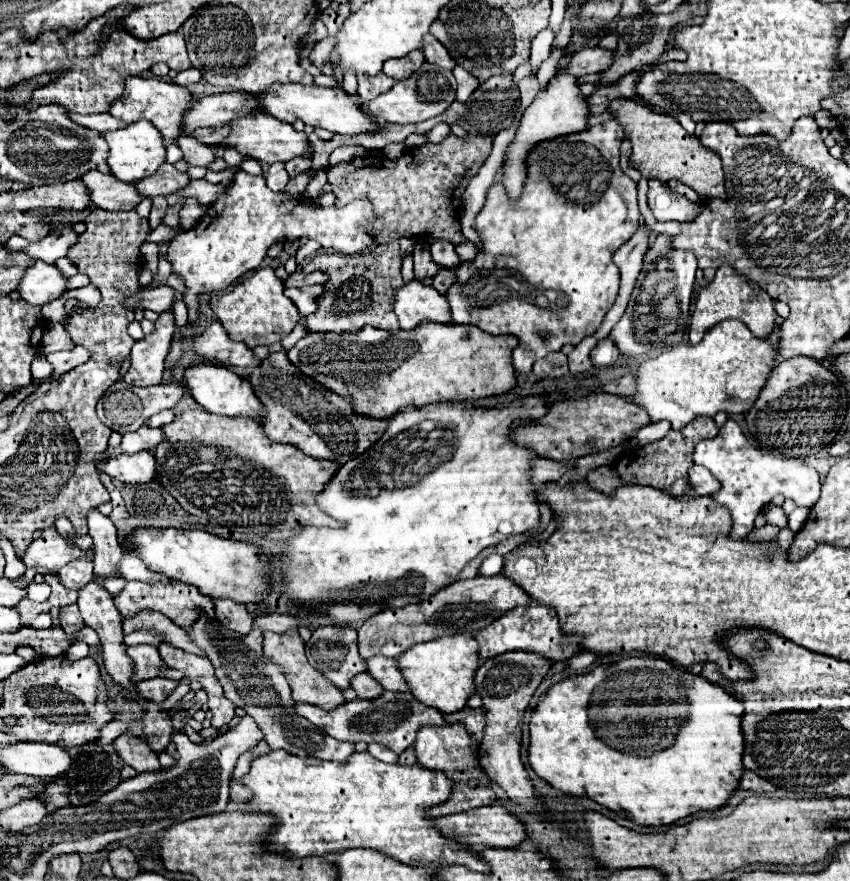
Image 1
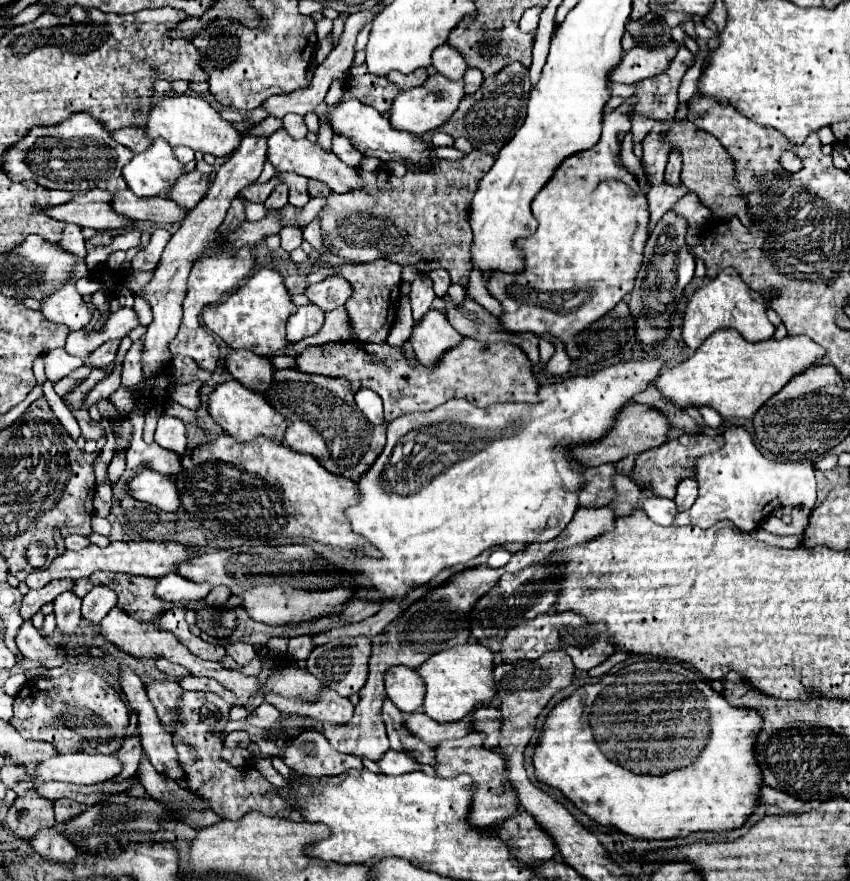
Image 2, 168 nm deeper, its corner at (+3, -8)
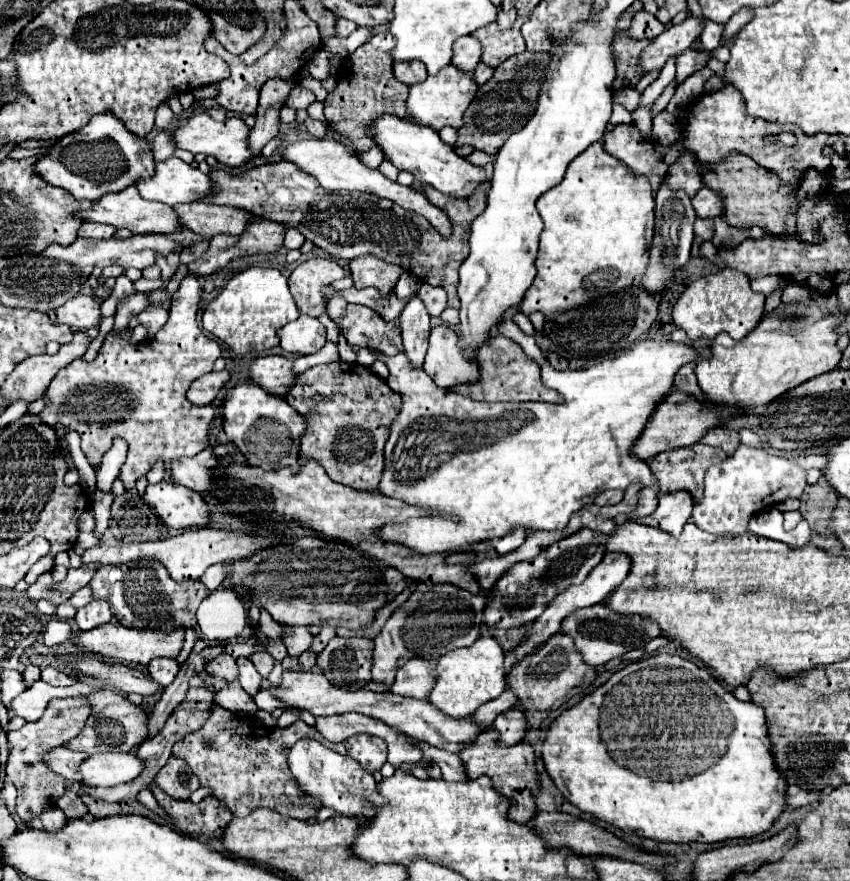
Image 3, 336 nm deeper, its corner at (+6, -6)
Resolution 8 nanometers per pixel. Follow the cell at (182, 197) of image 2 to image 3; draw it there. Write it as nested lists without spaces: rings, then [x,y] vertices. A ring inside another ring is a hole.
[[[284,160],[278,164],[264,164],[234,174],[228,170],[210,170],[208,176],[212,192],[204,198],[204,202],[244,208],[252,214],[280,224],[288,222],[296,226],[306,240],[312,240],[318,248],[334,258],[352,260],[364,254],[374,254],[384,262],[402,266],[420,282],[442,286],[448,294],[448,306],[460,306],[456,294],[458,268],[460,262],[464,262],[464,258],[468,256],[468,226],[472,224],[472,218],[476,218],[476,214],[484,210],[484,182],[480,182],[474,194],[466,198],[440,194],[436,188],[424,186],[424,196],[442,212],[446,212],[452,224],[450,236],[442,236],[424,216],[404,210],[390,200],[364,192],[324,192],[316,178],[300,172],[298,166],[292,166]]]

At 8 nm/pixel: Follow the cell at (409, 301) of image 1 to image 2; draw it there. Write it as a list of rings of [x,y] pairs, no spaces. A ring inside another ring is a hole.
[[[429,310],[429,314],[413,328],[409,338],[417,360],[427,368],[433,368],[439,362],[439,356],[455,348],[455,344],[461,344],[461,340],[463,336],[439,310]]]

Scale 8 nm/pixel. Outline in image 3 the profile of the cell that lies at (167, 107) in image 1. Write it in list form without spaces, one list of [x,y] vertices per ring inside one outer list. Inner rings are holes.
[[[200,112],[200,114],[192,114],[184,126],[176,126],[172,130],[172,144],[176,148],[186,148],[192,154],[202,152],[202,154],[214,156],[220,164],[236,168],[252,158],[252,152],[248,150],[248,144],[246,144],[248,132],[250,132],[250,128],[240,118],[228,118],[224,122],[214,122],[208,114]]]

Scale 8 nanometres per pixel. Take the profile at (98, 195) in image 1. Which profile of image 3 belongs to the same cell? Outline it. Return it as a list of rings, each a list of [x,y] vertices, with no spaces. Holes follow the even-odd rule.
[[[190,202],[176,204],[174,212],[178,214],[178,222],[200,236],[216,236],[216,234],[238,234],[246,228],[252,214],[248,210],[240,210],[234,206],[216,206],[206,202]]]

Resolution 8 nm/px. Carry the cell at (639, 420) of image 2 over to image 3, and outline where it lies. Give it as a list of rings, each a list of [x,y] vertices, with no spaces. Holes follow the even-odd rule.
[[[678,390],[670,392],[660,404],[656,404],[656,410],[648,418],[642,434],[632,444],[630,454],[640,458],[640,460],[650,460],[652,456],[656,456],[664,450],[672,450],[672,448],[680,448],[680,446],[692,446],[702,438],[702,434],[708,428],[718,426],[718,424],[724,426],[726,420],[718,422],[718,414],[720,414],[720,408],[716,408],[712,404],[702,404],[696,398],[692,398],[684,392],[678,392]]]

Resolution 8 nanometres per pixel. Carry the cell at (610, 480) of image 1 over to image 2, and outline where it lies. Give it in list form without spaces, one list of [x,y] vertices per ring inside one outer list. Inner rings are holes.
[[[615,476],[613,482],[615,482],[617,498],[609,506],[617,512],[617,516],[625,516],[625,514],[629,516],[629,512],[635,512],[639,508],[641,488],[633,480],[629,480],[625,476]]]

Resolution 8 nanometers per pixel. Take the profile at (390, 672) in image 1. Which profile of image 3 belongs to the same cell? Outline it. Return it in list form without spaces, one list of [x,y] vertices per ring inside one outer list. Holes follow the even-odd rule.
[[[412,658],[412,662],[406,662],[398,672],[396,680],[390,688],[392,694],[404,696],[404,698],[428,698],[434,682],[430,662],[424,662],[420,658]]]

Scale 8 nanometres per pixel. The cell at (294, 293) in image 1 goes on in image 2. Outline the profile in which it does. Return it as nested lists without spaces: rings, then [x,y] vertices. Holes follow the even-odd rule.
[[[301,306],[297,310],[297,314],[293,314],[289,320],[287,320],[287,340],[289,342],[299,342],[303,338],[309,338],[309,336],[315,336],[321,326],[323,326],[323,310],[317,308],[317,306]]]

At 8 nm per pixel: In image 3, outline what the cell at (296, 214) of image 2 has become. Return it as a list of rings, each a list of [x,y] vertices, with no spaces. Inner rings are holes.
[[[288,228],[284,234],[284,246],[288,249],[300,249],[304,243],[304,236],[296,228]]]

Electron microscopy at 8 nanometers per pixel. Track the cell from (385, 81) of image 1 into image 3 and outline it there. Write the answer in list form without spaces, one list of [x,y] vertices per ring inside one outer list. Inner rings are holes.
[[[388,32],[376,34],[370,42],[362,44],[354,54],[346,58],[344,72],[348,76],[340,78],[338,88],[330,92],[326,98],[326,120],[334,128],[338,128],[340,134],[348,136],[358,152],[374,146],[372,138],[368,138],[368,132],[364,132],[364,128],[368,126],[368,122],[372,122],[372,118],[378,118],[380,114],[394,114],[400,118],[406,116],[404,98],[408,96],[408,86],[394,78],[392,58],[388,58],[388,50],[392,50],[394,44],[396,40]]]

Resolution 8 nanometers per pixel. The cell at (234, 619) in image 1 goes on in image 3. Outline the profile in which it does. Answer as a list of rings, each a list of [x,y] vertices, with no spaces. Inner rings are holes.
[[[240,656],[240,658],[236,658],[236,662],[238,662],[238,670],[240,670],[238,682],[242,684],[242,688],[244,688],[248,694],[254,696],[254,694],[260,690],[260,678],[262,678],[262,676],[256,672],[254,664],[250,662],[250,658]]]

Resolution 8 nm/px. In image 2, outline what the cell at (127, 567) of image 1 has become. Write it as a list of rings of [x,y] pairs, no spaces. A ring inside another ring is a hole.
[[[169,574],[169,576],[161,578],[157,584],[157,596],[167,602],[193,604],[193,602],[203,600],[209,592],[211,592],[211,586],[207,582],[197,584],[179,574]]]

